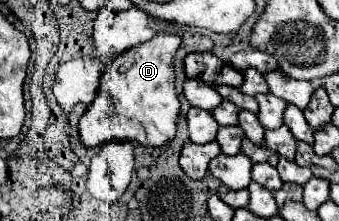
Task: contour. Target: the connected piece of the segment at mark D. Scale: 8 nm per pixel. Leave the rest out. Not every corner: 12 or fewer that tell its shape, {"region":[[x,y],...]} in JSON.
{"region":[[157,33],[115,57],[79,119],[85,147],[163,143],[177,127],[173,55]]}

